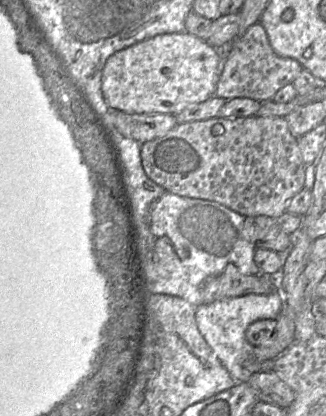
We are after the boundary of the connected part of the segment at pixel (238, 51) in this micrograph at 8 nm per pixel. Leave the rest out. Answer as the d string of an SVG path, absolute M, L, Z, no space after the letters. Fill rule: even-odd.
M260 23L238 35L227 49L219 50L223 50L224 60L215 96L225 100L249 98L261 103L270 101L278 90L289 83L292 84L303 69L297 60L278 56L274 52L266 30Z

